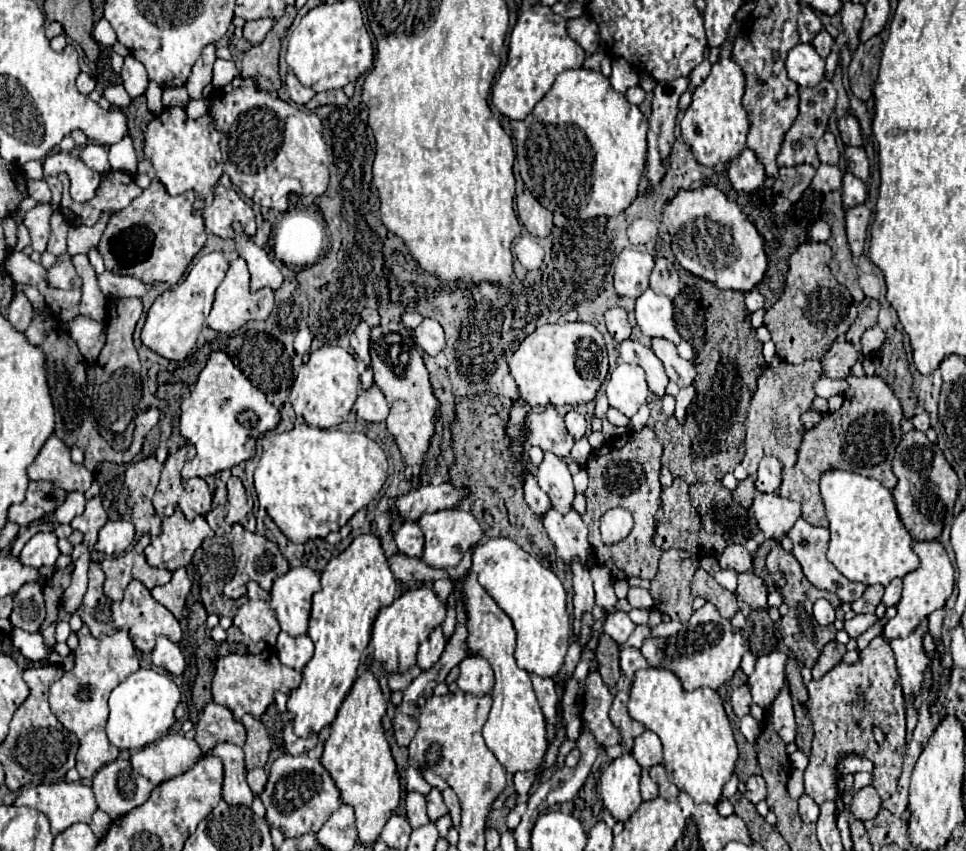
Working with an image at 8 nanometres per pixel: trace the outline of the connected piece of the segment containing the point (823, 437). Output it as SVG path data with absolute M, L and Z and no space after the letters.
M850 376L848 390L844 392L844 404L838 412L828 412L826 418L812 430L808 430L798 448L798 462L794 468L782 472L780 496L800 502L802 518L814 526L828 526L824 516L824 506L820 502L818 480L820 474L832 468L856 472L878 480L886 488L896 486L896 476L892 474L894 450L902 440L900 420L902 408L898 398L878 376Z

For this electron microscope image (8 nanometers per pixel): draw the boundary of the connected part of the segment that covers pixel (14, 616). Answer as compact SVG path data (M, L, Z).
M28 582L14 594L14 610L10 614L10 622L14 628L22 628L26 632L40 632L40 626L46 618L42 584Z

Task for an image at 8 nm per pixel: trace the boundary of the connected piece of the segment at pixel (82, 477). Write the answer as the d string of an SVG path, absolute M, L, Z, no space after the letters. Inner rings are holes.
M52 434L46 444L42 446L38 458L32 462L32 466L28 468L28 478L30 480L50 480L58 486L62 486L64 490L84 490L88 488L90 484L90 474L84 466L76 466L72 460L70 460L70 446L64 442L64 440L58 440L56 434Z

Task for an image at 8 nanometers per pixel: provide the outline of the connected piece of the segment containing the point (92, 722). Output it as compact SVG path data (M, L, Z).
M84 624L76 632L76 636L80 640L78 648L74 650L76 664L68 674L64 674L58 682L50 686L50 708L56 714L56 718L78 736L80 748L76 754L76 770L82 778L92 778L102 766L114 762L120 752L116 746L110 744L106 736L108 694L140 668L140 660L126 632L94 638L90 634L90 628Z

